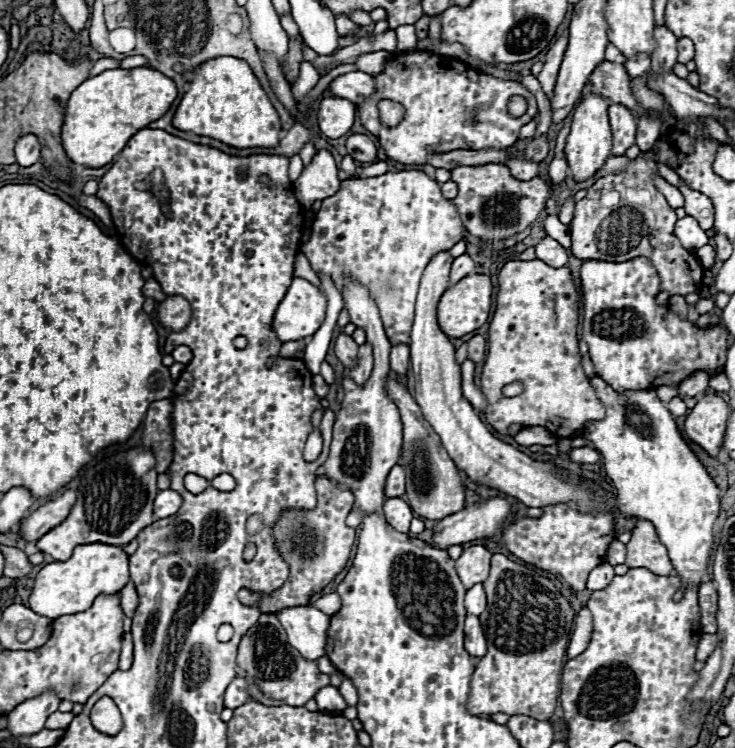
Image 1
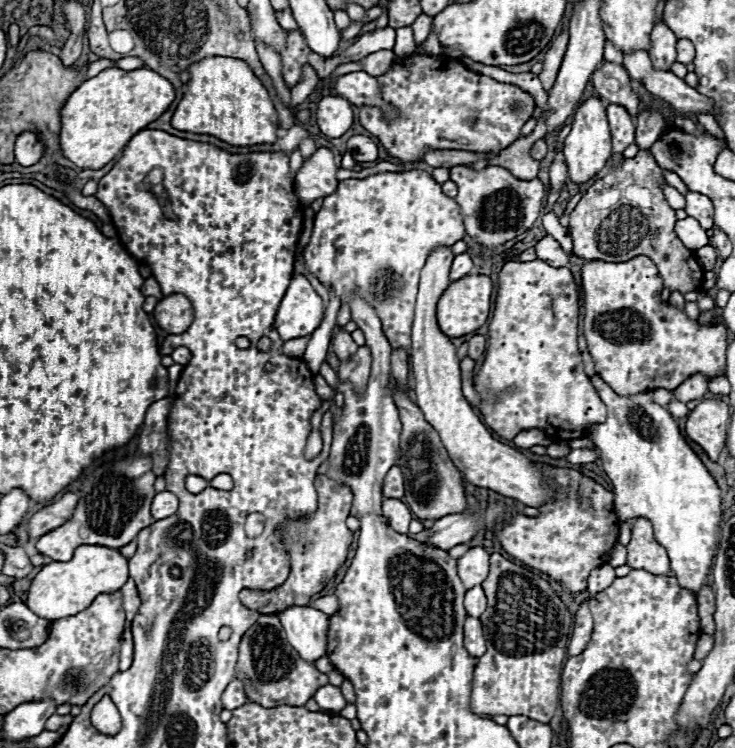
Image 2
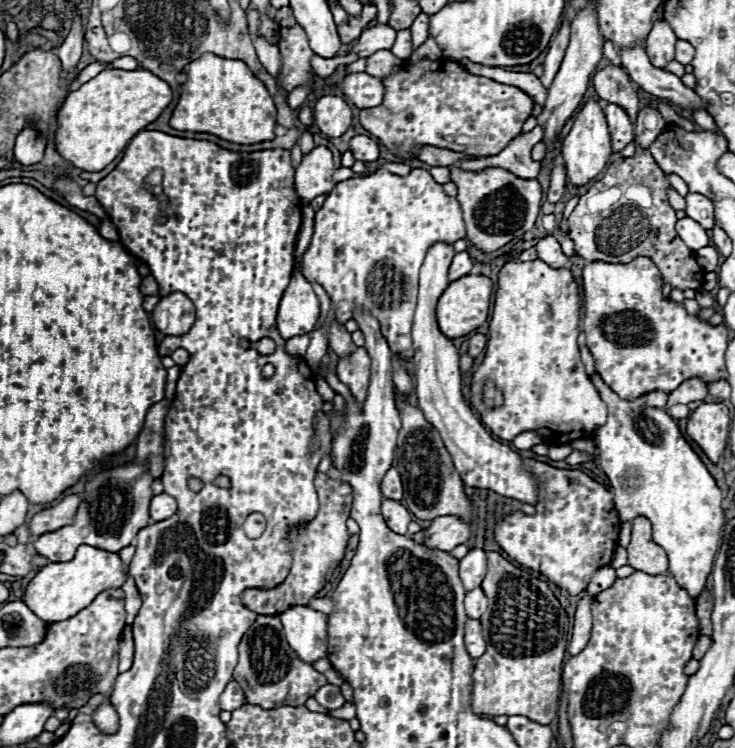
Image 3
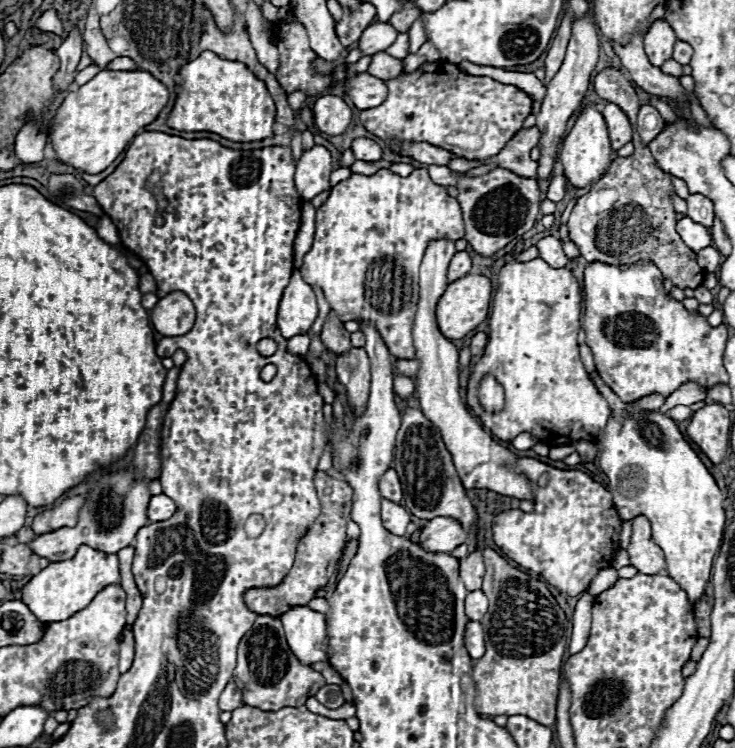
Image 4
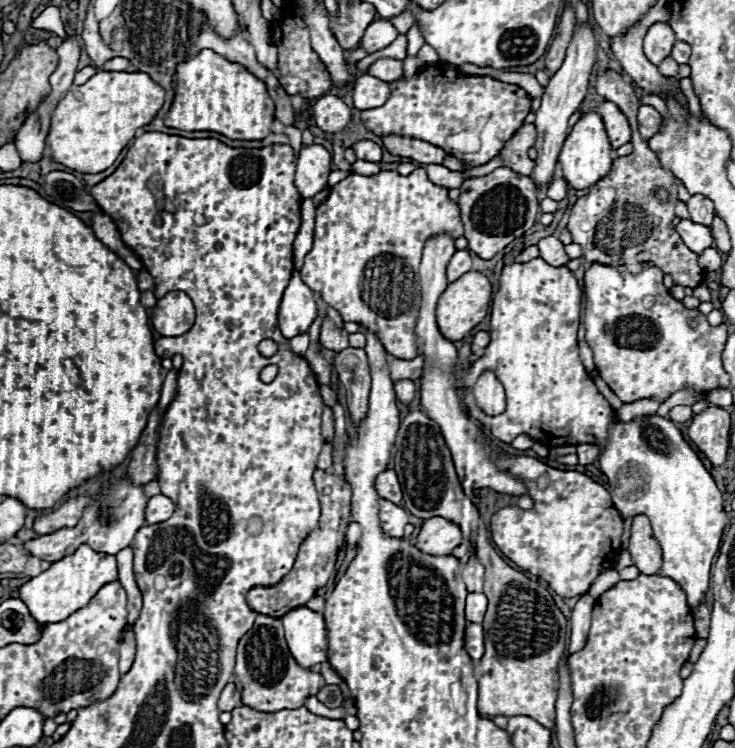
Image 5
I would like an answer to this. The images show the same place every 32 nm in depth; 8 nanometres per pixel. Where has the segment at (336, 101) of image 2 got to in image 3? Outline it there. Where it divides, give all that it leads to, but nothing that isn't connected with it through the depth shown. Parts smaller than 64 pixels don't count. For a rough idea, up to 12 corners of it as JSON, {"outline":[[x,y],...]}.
{"outline":[[322,96],[314,106],[320,132],[338,138],[352,122],[340,96]]}

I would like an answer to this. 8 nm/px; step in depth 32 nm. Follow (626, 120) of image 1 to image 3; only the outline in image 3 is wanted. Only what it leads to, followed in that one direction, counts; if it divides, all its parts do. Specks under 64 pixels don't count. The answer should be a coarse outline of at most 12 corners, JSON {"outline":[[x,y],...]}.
{"outline":[[616,104],[604,114],[612,150],[620,152],[634,140],[628,114]]}

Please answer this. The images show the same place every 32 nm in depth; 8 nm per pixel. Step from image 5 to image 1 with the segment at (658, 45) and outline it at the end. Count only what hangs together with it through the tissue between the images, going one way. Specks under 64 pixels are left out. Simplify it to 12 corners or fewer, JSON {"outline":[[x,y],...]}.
{"outline":[[656,26],[656,50],[650,54],[654,72],[672,72],[678,38]]}

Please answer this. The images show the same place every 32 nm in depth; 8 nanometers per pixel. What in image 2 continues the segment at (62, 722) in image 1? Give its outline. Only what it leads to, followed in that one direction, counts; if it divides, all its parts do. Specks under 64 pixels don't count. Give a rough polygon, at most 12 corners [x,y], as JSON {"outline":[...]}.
{"outline":[[52,714],[46,720],[46,730],[56,732],[72,722],[72,716]]}

